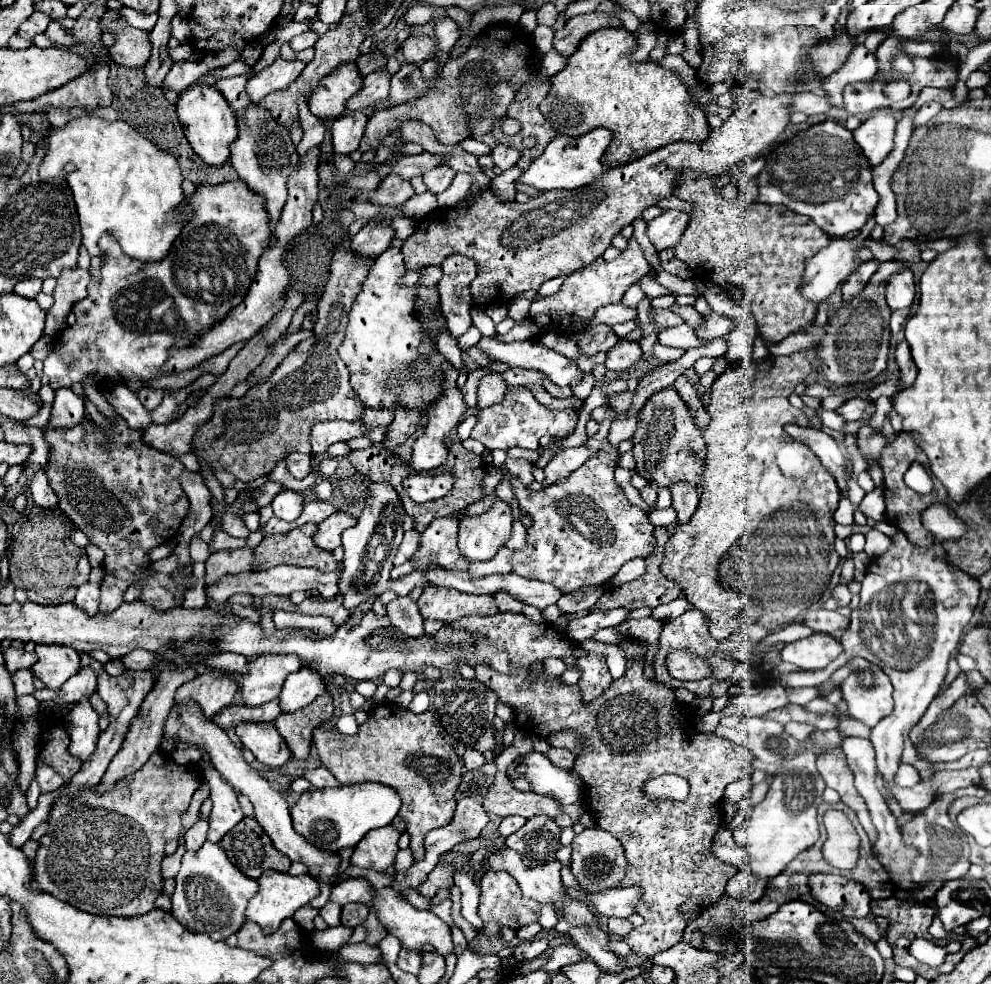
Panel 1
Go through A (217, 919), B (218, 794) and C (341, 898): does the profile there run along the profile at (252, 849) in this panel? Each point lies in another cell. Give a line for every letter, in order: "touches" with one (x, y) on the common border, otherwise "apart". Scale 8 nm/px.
A: touches (234, 865)
B: touches (230, 830)
C: apart

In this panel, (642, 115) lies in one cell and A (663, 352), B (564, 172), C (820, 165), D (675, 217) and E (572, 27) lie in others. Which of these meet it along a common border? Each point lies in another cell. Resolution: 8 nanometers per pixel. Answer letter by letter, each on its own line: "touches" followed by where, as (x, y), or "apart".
A: apart
B: touches (590, 131)
C: apart
D: apart
E: touches (591, 33)

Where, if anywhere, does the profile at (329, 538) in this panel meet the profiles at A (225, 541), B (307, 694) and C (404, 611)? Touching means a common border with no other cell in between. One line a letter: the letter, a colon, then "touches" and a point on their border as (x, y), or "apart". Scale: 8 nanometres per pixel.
A: apart
B: apart
C: apart

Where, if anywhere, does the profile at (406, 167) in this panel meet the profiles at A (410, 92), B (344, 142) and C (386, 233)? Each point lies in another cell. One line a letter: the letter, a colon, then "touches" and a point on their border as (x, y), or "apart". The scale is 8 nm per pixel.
A: apart
B: apart
C: apart

